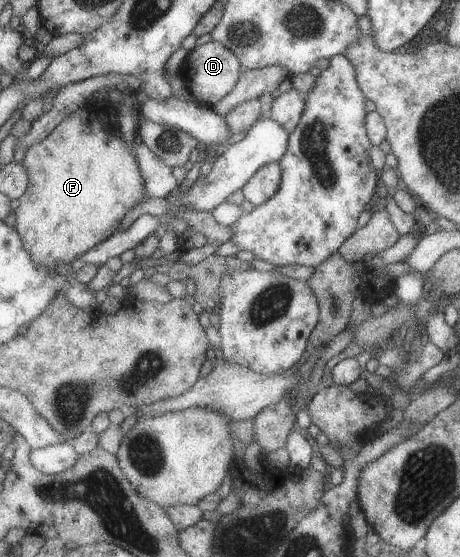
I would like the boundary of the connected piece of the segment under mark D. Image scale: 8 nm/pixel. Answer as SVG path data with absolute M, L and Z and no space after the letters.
M209 41L199 47L193 47L187 52L180 76L194 96L195 102L211 108L220 98L231 92L240 72L242 69L237 57L222 44Z

